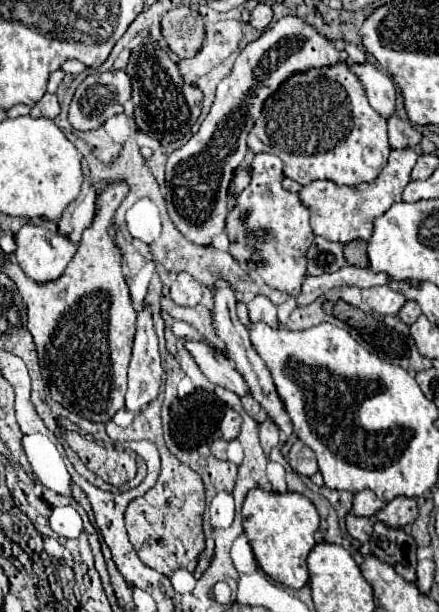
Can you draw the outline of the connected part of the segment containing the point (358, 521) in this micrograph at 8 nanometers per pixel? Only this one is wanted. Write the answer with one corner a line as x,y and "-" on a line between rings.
353,513
347,515
347,531
361,543
367,543
373,533
373,521
369,517
357,517

